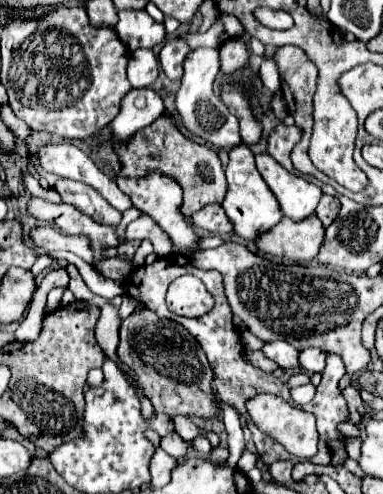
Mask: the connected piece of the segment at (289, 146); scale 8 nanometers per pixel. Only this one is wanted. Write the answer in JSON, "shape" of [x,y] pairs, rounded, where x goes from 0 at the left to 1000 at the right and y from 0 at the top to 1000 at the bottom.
{"shape":[[[728,249],[697,281],[697,310],[718,318],[723,330],[734,330],[749,346],[765,346],[765,332],[757,322],[757,310],[765,302],[765,289],[786,281],[786,265],[775,257],[749,257]]]}

